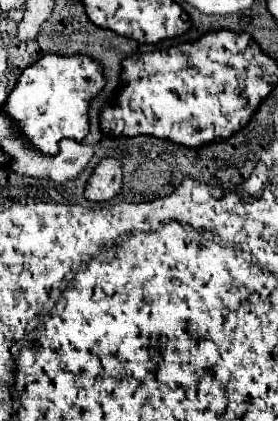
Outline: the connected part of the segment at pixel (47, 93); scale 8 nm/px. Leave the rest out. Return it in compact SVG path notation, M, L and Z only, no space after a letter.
M43 56L25 68L5 100L3 112L15 122L15 128L27 142L45 156L57 154L57 144L63 138L83 142L89 132L87 108L91 98L103 88L101 66L85 56Z

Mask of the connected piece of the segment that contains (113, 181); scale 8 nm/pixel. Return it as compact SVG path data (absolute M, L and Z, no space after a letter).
M103 158L85 188L85 198L89 202L111 200L121 190L121 178L121 164L115 158Z

